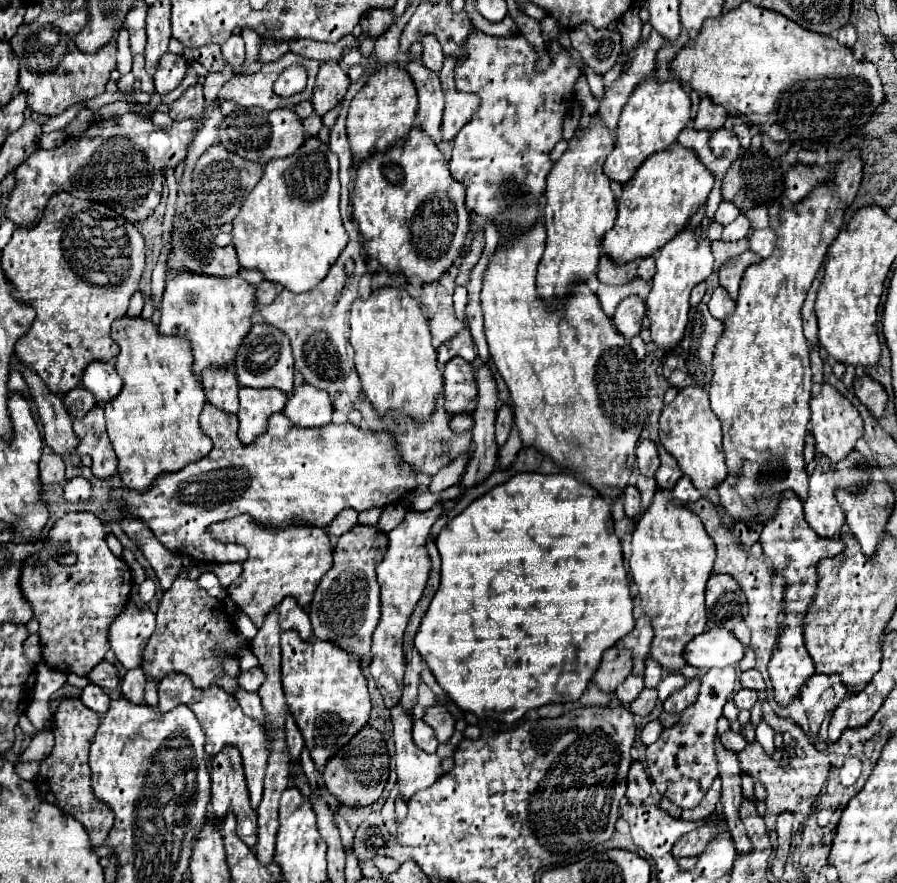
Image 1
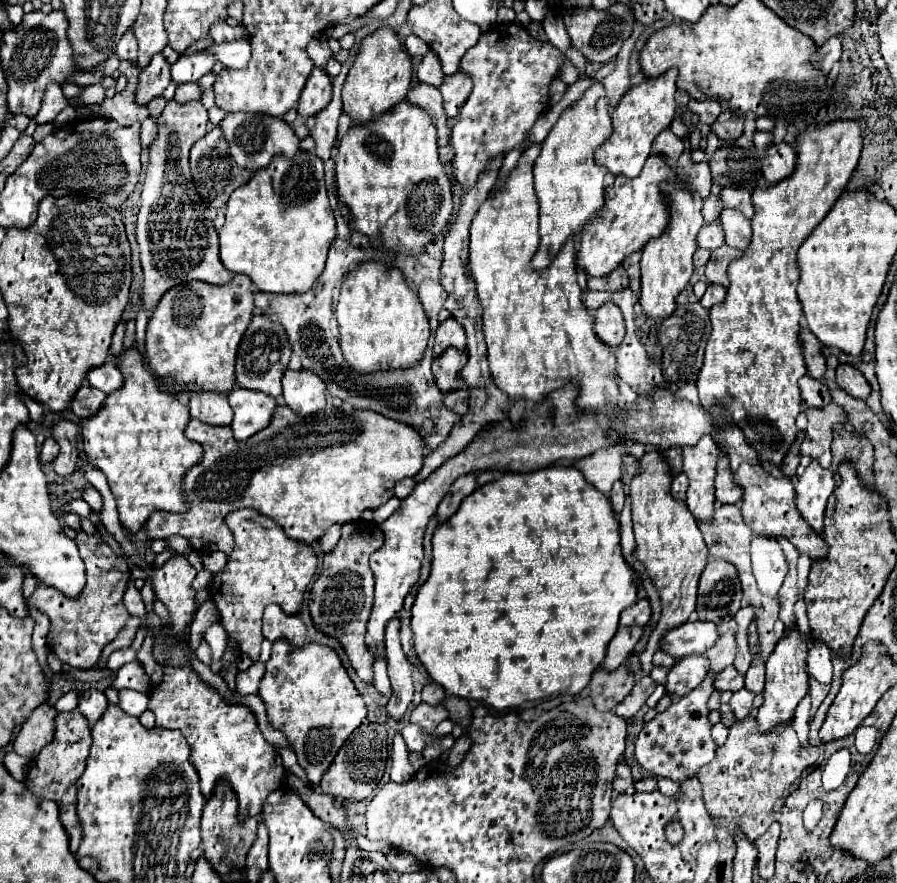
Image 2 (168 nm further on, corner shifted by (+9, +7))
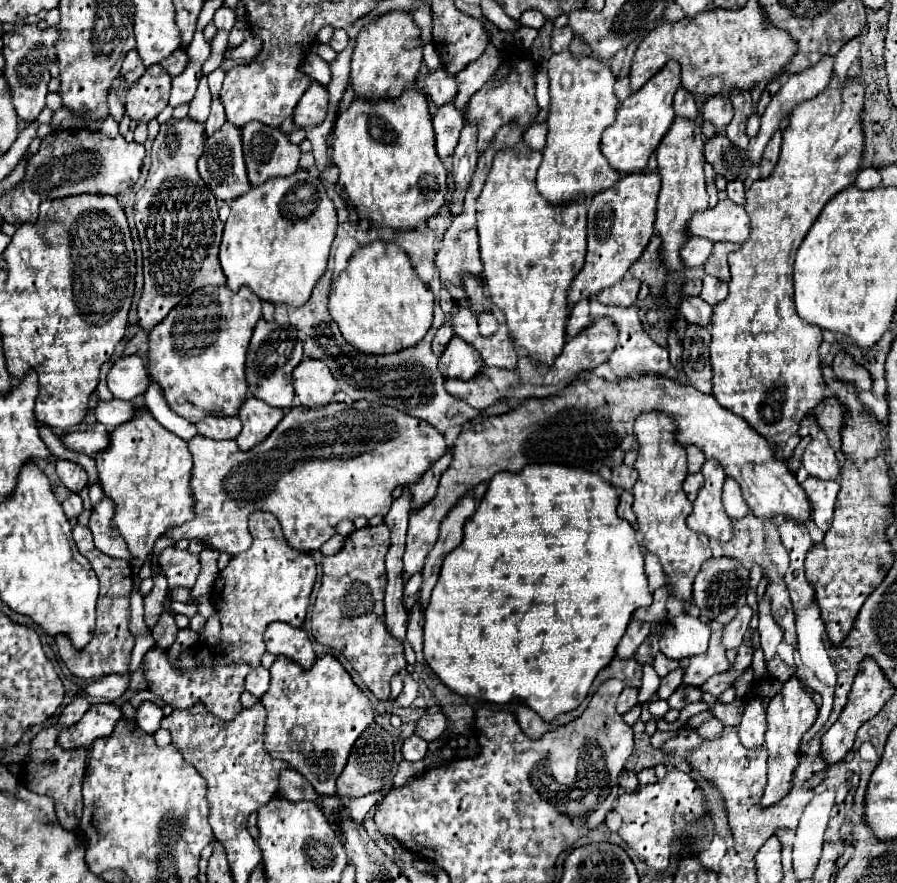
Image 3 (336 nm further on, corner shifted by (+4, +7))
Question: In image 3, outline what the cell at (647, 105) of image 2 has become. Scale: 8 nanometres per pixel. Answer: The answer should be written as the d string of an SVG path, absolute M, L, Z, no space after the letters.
M669 61L655 77L651 77L639 91L635 91L619 105L615 123L601 137L601 153L613 169L621 173L637 173L645 169L649 155L659 147L661 139L665 137L675 119L673 97L679 85L681 67L677 61Z

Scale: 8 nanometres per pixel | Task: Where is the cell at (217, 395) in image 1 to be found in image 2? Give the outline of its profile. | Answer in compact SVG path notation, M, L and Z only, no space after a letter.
M198 391L190 397L190 417L198 419L206 425L230 425L232 423L232 407L224 395L212 395Z

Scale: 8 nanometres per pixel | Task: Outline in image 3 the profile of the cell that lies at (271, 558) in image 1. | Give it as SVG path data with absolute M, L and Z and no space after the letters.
M251 513L249 533L253 537L253 545L229 561L213 586L211 601L223 629L221 641L215 645L217 647L201 645L191 653L188 648L175 665L167 661L165 651L159 647L151 647L145 655L149 689L171 707L187 709L195 701L201 701L213 715L223 721L231 721L241 711L239 697L245 691L243 681L247 673L259 667L259 661L267 651L263 643L265 627L273 621L285 621L295 627L303 625L309 595L317 579L313 557L285 543L285 535L273 513Z

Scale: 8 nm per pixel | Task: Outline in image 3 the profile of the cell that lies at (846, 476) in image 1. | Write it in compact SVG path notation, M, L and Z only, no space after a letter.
M807 477L807 481L801 487L805 489L805 493L809 497L813 523L821 531L829 531L831 519L833 519L835 497L839 493L839 483L833 479L825 481L825 479L817 479L817 477Z

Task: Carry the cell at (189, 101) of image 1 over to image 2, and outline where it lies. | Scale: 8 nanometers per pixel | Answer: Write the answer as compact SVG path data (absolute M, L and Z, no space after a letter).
M168 101L156 123L158 137L150 147L150 161L136 215L136 239L144 271L142 305L146 311L152 311L162 295L180 283L206 281L224 285L232 279L220 263L218 233L214 223L206 219L208 205L196 193L188 167L190 147L206 135L208 111L200 101L188 101L184 105Z

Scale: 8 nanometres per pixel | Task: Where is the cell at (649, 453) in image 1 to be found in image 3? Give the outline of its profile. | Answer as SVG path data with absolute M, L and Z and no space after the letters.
M621 465L621 467L613 469L613 477L611 477L613 485L619 485L619 487L629 491L635 485L635 481L637 481L637 471L635 469L631 469L627 465Z

